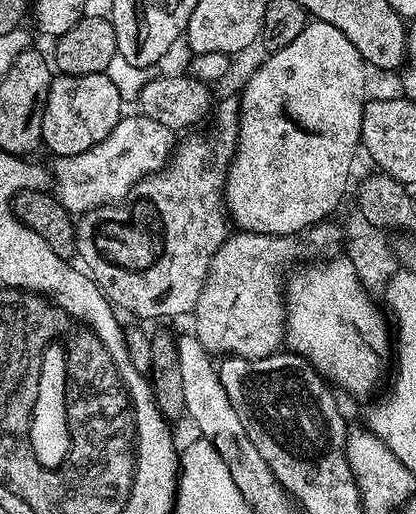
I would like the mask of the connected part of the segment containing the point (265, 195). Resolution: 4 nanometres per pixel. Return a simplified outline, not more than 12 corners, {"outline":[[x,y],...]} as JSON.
{"outline":[[308,21],[239,99],[225,201],[299,236],[339,206],[369,100]]}

